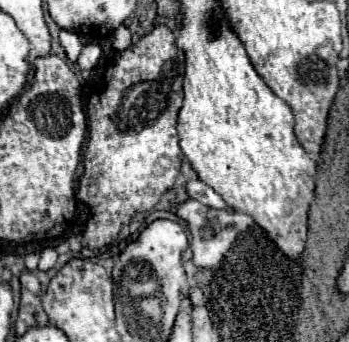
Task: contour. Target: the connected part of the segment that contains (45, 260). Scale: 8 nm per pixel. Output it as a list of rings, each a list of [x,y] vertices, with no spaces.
[[[46,247],[46,249],[42,249],[42,253],[40,253],[38,269],[40,269],[40,271],[50,271],[50,269],[56,265],[56,261],[58,261],[58,253],[56,253],[52,247]]]

